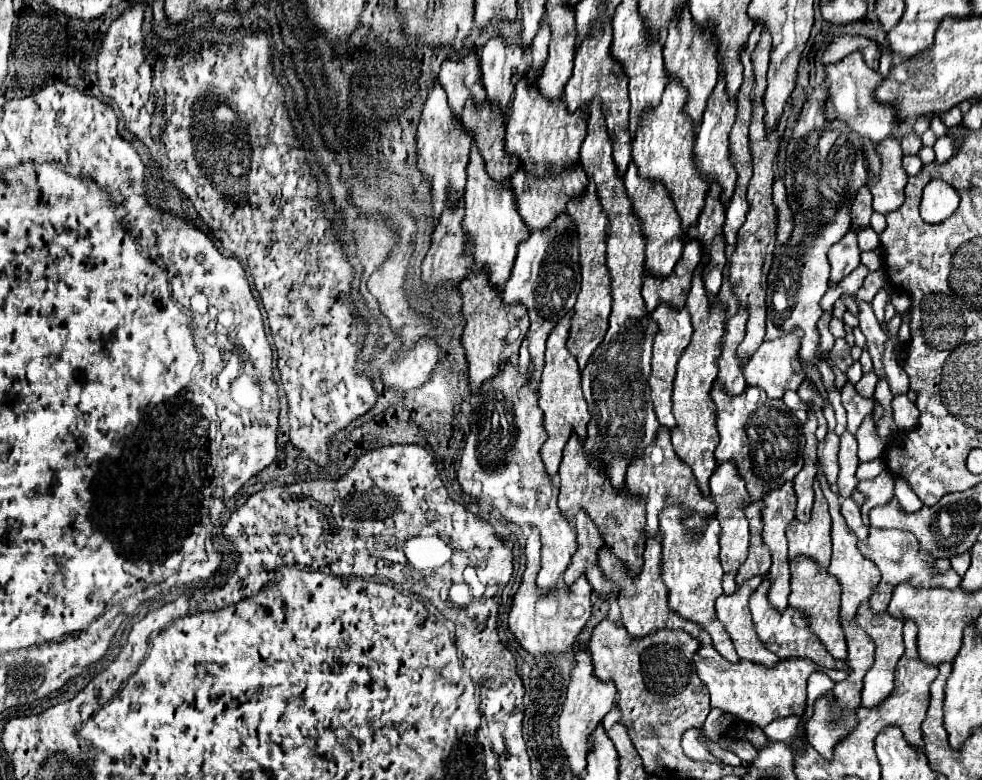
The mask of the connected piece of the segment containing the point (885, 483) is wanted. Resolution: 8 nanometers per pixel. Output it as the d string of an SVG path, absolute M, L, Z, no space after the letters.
M883 470L877 478L873 480L865 480L859 482L857 490L865 496L863 502L863 518L867 516L867 512L875 506L883 506L889 502L889 498L893 498L893 486L895 486L895 478L891 478L891 474L887 474L887 470Z

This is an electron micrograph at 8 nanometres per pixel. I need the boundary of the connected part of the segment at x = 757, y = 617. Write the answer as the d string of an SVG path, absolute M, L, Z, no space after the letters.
M763 582L751 594L751 598L749 598L749 610L751 610L753 624L755 624L755 632L757 632L759 640L763 642L763 646L767 650L775 652L780 659L805 657L813 660L817 666L849 672L849 666L845 662L839 662L831 654L827 654L825 646L811 632L807 632L807 622L803 622L803 614L795 614L795 610L791 610L791 608L787 608L783 614L779 614L777 610L771 610L771 606L767 606L765 592L767 592L767 582Z

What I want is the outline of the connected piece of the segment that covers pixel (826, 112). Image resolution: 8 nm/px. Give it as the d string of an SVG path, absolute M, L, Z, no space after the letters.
M849 54L841 62L825 66L825 86L827 86L827 102L823 106L823 116L827 120L843 120L851 130L859 136L865 136L873 142L881 142L891 134L891 124L897 122L891 106L883 106L873 100L873 90L879 84L881 74L867 68L861 54Z

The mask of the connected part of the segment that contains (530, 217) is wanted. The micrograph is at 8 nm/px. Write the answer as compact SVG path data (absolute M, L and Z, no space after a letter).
M579 166L571 170L571 174L553 174L551 178L531 178L531 174L523 174L523 170L517 170L511 176L511 186L515 192L515 206L529 230L549 228L555 222L555 218L565 212L565 206L569 200L577 200L583 196L587 184L589 184L587 176L579 174Z

